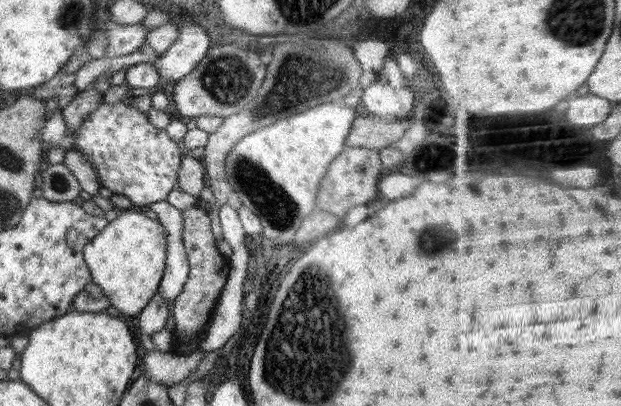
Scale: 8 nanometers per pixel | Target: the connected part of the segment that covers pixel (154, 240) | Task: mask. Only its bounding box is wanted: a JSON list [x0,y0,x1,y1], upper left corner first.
[83,211,168,315]

